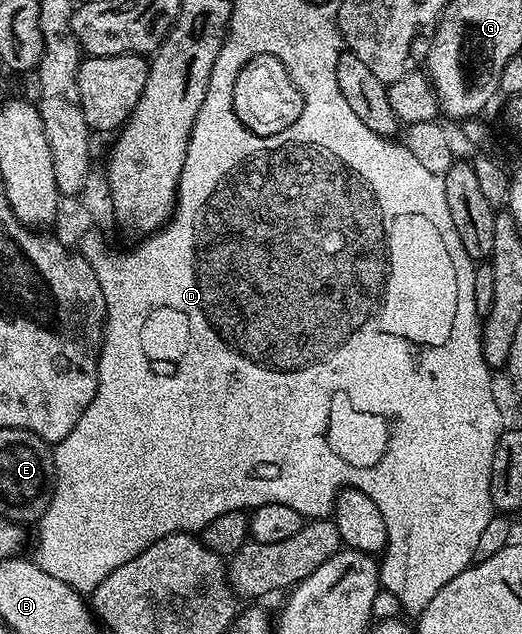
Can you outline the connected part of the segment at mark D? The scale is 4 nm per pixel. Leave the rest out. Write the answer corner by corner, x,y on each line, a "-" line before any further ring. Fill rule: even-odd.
220,82
220,88
210,88
210,89
212,89
212,106
202,106
202,108
201,108
201,109
200,109
200,111
199,111
199,112
198,112
198,116
197,116
197,117
196,117
196,123
195,123
195,124
194,124
194,128
193,128
193,129
192,129
192,135
191,135
191,136
190,136
190,144
189,144
189,145
188,145
188,151
187,151
187,152
186,152
186,164
185,164
185,165
184,165
184,167
183,167
183,168
182,168
182,176
181,176
181,177
180,177
180,188
179,188
179,190
177,190
177,191
176,191
176,208
175,208
175,210
173,210
173,211
172,211
172,217
171,217
171,218
169,218
169,219
168,219
168,221
167,221
167,222
165,222
165,223
164,223
164,225
163,225
163,226
161,226
161,227
160,227
160,229
159,229
159,230
157,230
157,231
155,231
155,232
153,232
153,233
151,233
151,234
149,234
149,235
147,235
147,237
145,237
145,238
144,238
144,239
143,239
143,241
141,241
141,242
144,242
144,243
142,243
142,244
141,244
141,246
140,246
140,247
138,247
138,248
137,248
137,250
132,250
132,251
130,251
130,252
129,252
129,254
124,254
124,255
120,255
120,254
110,254
110,253
109,253
109,252
108,252
108,248
107,248
107,246
106,246
106,245
105,245
105,244
104,244
104,238
103,238
103,236
102,236
102,235
100,235
100,234
99,234
99,232
98,232
98,231
96,231
96,230
88,230
88,231
86,231
86,232
85,232
85,234
84,234
84,239
82,239
82,240
81,240
81,242
80,242
80,246
79,246
79,245
78,245
78,250
79,250
79,253
81,253
81,254
83,254
83,255
84,255
84,259
86,259
86,260
87,260
87,262
88,262
88,263
89,263
89,264
90,264
90,268
94,268
94,276
98,276
98,284
99,284
99,285
100,285
100,287
101,287
101,288
102,288
102,296
103,296
103,297
104,297
104,299
105,299
105,300
106,300
106,312
105,312
105,313
104,313
104,317
105,317
105,320
104,320
104,332
103,332
103,335
102,335
102,341
101,341
101,343
100,343
100,357
99,357
99,358
97,358
97,359
96,359
96,363
97,363
97,364
98,364
98,388
97,388
97,389
96,389
96,391
95,391
95,392
94,392
94,400
90,400
90,404
89,404
89,405
88,405
88,407
87,407
87,408
86,408
86,412
82,412
82,416
81,416
81,417
80,417
80,419
79,419
79,420
78,420
78,424
74,424
74,428
70,428
70,432
69,432
69,433
68,433
68,434
67,434
67,436
65,436
65,437
64,437
64,439
62,439
62,441
60,441
60,442
58,442
58,443
55,443
55,446
54,446
54,449
53,449
53,450
52,450
52,463
53,463
53,464
54,464
54,468
55,468
55,469
56,469
56,491
55,491
55,492
54,492
54,493
52,493
52,499
51,499
51,500
50,500
50,504
49,504
49,505
48,505
48,507
47,507
47,508
46,508
46,512
45,512
45,513
44,513
44,514
43,514
43,516
41,516
41,518
40,518
40,519
39,519
39,520
38,520
38,527
39,527
39,526
40,526
40,539
38,539
38,540
37,540
37,542
36,542
36,555
34,555
34,561
35,561
35,563
36,563
36,565
38,565
38,566
40,566
40,567
41,567
41,568
42,568
42,572
50,572
50,576
54,576
54,580
62,580
62,584
70,584
70,585
71,585
71,586
73,586
73,588
74,588
74,589
75,589
75,590
77,590
77,592
78,592
78,593
80,593
80,594
82,594
82,595
85,595
85,596
88,596
88,595
91,595
91,593
92,593
92,591
94,591
94,590
96,590
96,589
97,589
97,588
98,588
98,584
102,584
102,580
106,580
106,576
110,576
110,572
114,572
114,568
122,568
122,564
126,564
126,560
134,560
134,556
138,556
138,552
142,552
142,551
143,551
143,550
145,550
145,549
146,549
146,548
150,548
150,544
154,544
154,543
155,543
155,542
157,542
157,541
158,541
158,540
162,540
162,539
163,539
163,538
165,538
165,537
166,537
166,536
170,536
170,535
171,535
171,534
183,534
183,533
185,533
185,532
199,532
199,531
201,531
201,530
203,530
203,528
204,528
204,526
205,526
205,525
206,525
206,524
210,524
210,520
218,520
218,516
222,516
222,515
223,515
223,514
225,514
225,513
226,513
226,512
234,512
234,511
235,511
235,510
242,510
242,511
245,511
245,512
251,512
251,511
253,511
253,510
255,510
255,509
256,509
256,507
258,507
258,506
265,506
265,505
266,505
266,504
286,504
286,508
294,508
294,512
298,512
298,513
299,513
299,514
301,514
301,515
302,515
302,517
304,517
304,518
305,518
305,520
324,520
324,519
327,519
327,518
328,518
328,517
329,517
329,515
331,515
331,514
332,514
332,513
333,513
333,510
334,510
334,507
335,507
335,505
336,505
336,496
337,496
337,494
339,494
339,493
340,493
340,491
341,491
341,490
343,490
343,489
345,489
345,488
351,488
351,489
354,489
354,490
361,490
361,491
362,491
362,492
366,492
366,496
370,496
370,500
374,500
374,504
378,504
378,512
382,512
382,520
386,520
386,528
387,528
387,529
388,529
388,540
389,540
389,543
390,543
390,545
389,545
389,546
388,546
388,547
387,547
387,550
386,550
386,554
389,554
389,556
390,556
390,557
392,557
392,562
393,562
393,564
394,564
394,565
396,565
396,574
388,574
388,572
384,572
384,573
381,573
381,576
380,576
380,584
381,584
381,587
383,587
383,589
384,589
384,590
385,590
385,591
387,591
387,590
389,590
389,592
390,592
390,593
392,593
392,594
393,594
393,596
394,596
394,597
396,597
396,598
397,598
397,600
398,600
398,601
400,601
400,602
401,602
401,604
402,604
402,605
404,605
404,606
405,606
405,608
406,608
406,609
408,609
408,610
413,610
413,612
419,612
419,611
421,611
421,610
424,610
424,609
425,609
425,608
426,608
426,604
430,604
430,600
434,600
434,596
438,596
438,592
442,592
442,588
446,588
446,584
450,584
450,580
454,580
454,576
458,576
458,575
459,575
459,574
460,574
460,573
462,573
462,571
464,571
464,570
467,570
467,569
468,569
468,567
469,567
469,566
471,566
471,565
473,565
473,562
474,562
474,548
478,548
478,539
480,539
480,538
481,538
481,536
482,536
482,531
483,531
483,530
484,530
484,529
486,529
486,524
490,524
490,520
491,520
491,519
492,519
492,517
493,517
493,516
494,516
494,507
493,507
493,505
492,505
492,497
491,497
491,496
490,496
490,472
491,472
491,471
492,471
492,465
493,465
493,464
494,464
494,452
495,452
495,451
496,451
496,445
497,445
497,444
498,444
498,440
499,440
499,439
500,439
500,435
501,435
501,434
503,434
503,433
504,433
504,431
505,431
505,429
506,429
506,423
504,423
504,414
503,414
503,412
502,412
502,411
500,411
500,406
499,406
499,404
498,404
498,403
496,403
496,394
495,394
495,392
494,392
494,391
492,391
492,374
493,374
493,371
492,371
492,370
491,370
491,369
490,369
490,367
489,367
489,366
488,366
488,365
487,365
487,364
486,364
486,360
485,360
485,359
484,359
484,357
483,357
483,356
482,356
482,344
481,344
481,343
480,343
480,335
481,335
481,333
482,333
482,322
481,322
481,319
480,319
480,318
479,318
479,317
478,317
478,315
477,315
477,313
476,313
476,301
475,301
475,300
474,300
474,276
475,276
475,275
476,275
476,266
475,266
475,265
474,265
474,261
472,261
472,259
471,259
471,258
470,258
470,256
468,256
468,255
467,255
467,254
466,254
466,249
465,249
465,248
463,248
463,246
462,246
462,242
461,242
461,241
460,241
460,239
459,239
459,238
458,238
458,231
457,231
457,229
456,229
456,228
454,228
454,223
453,223
453,221
452,221
452,220
451,220
451,218
450,218
450,207
448,207
448,206
447,206
447,205
446,205
446,188
445,188
445,187
444,187
444,180
443,180
443,177
441,177
441,175
438,175
438,174
435,174
435,173
434,173
434,172
430,172
430,171
429,171
429,169
425,169
425,166
424,166
424,165
421,165
421,162
419,162
419,161
417,161
417,157
415,157
415,156
412,156
412,155
411,155
411,153
410,153
410,151
408,151
408,149
407,149
407,147
406,147
406,146
405,146
405,145
404,145
404,144
401,144
401,143
400,143
400,142
399,142
399,141
398,141
398,143
396,143
396,140
389,140
389,139
388,139
388,138
387,138
387,137
384,137
384,136
382,136
382,135
378,135
378,134
376,134
376,135
374,135
374,137
372,137
372,138
364,138
364,130
356,130
356,154
348,154
348,162
340,162
340,160
344,160
344,158
340,158
340,146
324,146
324,130
308,130
308,122
300,122
300,130
287,130
287,128
285,128
285,129
283,129
283,130
282,130
282,132
283,132
283,133
284,133
284,138
272,138
272,137
271,137
271,136
268,136
268,135
267,135
267,134
266,134
266,135
256,135
256,134
255,134
255,132
254,132
254,131
251,131
251,130
250,130
250,128
248,128
248,127
247,127
247,126
246,126
246,124
244,124
244,123
243,123
243,122
242,122
242,120
241,120
241,115
240,115
240,113
237,113
237,112
234,112
234,111
232,111
232,110
230,110
230,120
232,120
232,122
228,122
228,104
220,104
220,94
228,94
228,84
222,84
222,82
-
244,132
250,132
250,136
253,136
253,138
244,138

